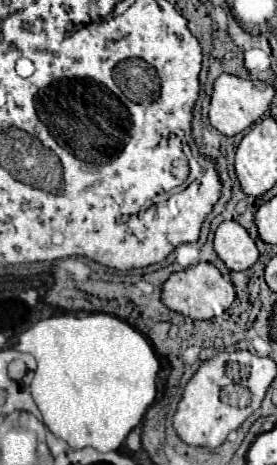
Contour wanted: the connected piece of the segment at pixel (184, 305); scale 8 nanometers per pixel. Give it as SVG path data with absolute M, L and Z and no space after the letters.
M199 262L187 270L175 272L165 284L161 302L193 320L209 320L215 316L221 316L233 302L235 302L235 286L223 278L223 274L209 262Z

